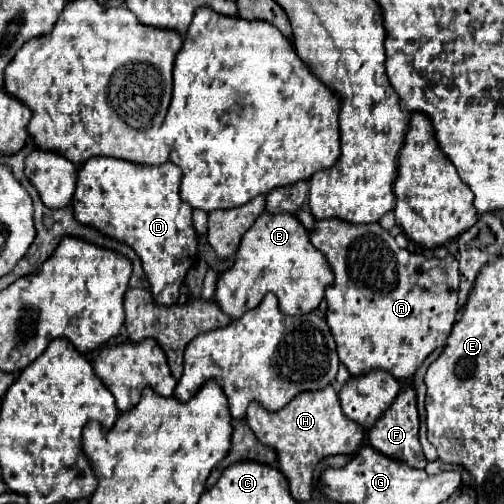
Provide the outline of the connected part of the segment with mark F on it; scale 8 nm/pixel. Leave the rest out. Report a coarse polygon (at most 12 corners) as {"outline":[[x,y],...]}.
{"outline":[[410,384],[368,432],[380,454],[424,468]]}

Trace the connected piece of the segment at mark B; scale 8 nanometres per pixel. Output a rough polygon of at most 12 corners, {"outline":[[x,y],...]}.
{"outline":[[260,214],[216,304],[310,314],[334,274],[294,214]]}

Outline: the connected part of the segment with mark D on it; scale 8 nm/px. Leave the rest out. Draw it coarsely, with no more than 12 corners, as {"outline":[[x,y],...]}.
{"outline":[[90,158],[74,218],[128,244],[154,302],[196,260],[180,168]]}

